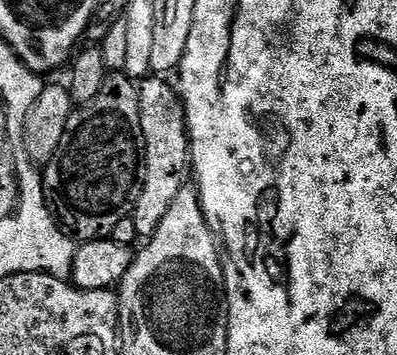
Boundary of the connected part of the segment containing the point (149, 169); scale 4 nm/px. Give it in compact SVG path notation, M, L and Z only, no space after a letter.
M151 74L138 84L138 97L140 98L140 130L144 134L144 162L142 163L142 189L140 198L136 198L133 210L136 230L139 237L149 238L164 222L164 214L168 214L168 206L176 202L176 194L187 187L188 173L191 171L190 162L190 133L186 130L186 107L182 105L179 89L169 84L169 79L158 74Z

